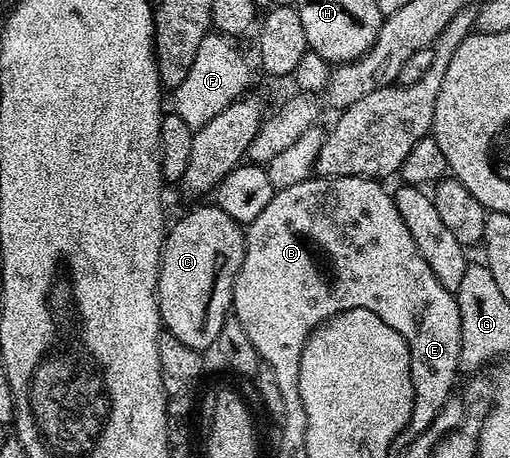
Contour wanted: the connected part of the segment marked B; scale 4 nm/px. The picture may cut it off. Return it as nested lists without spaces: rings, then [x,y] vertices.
[[[361,176],[310,177],[300,184],[276,190],[269,205],[265,205],[265,209],[261,209],[261,213],[257,213],[255,220],[246,228],[243,260],[235,278],[235,288],[231,291],[233,315],[241,321],[241,325],[245,325],[245,333],[249,333],[249,341],[253,341],[253,349],[257,349],[260,360],[270,367],[276,379],[282,381],[284,404],[298,405],[301,401],[301,396],[295,395],[295,386],[291,378],[295,376],[295,359],[299,359],[299,347],[303,344],[308,327],[334,320],[335,316],[341,315],[341,309],[345,307],[362,311],[371,310],[373,314],[379,312],[383,315],[383,319],[387,319],[389,326],[392,323],[447,323],[447,331],[455,327],[455,347],[461,349],[461,313],[457,309],[455,296],[437,281],[437,277],[433,277],[433,269],[425,265],[425,257],[421,257],[417,245],[413,245],[413,236],[410,235],[409,229],[405,229],[405,221],[401,221],[401,213],[397,213],[392,192],[386,191],[382,185],[384,184],[378,178]]]

